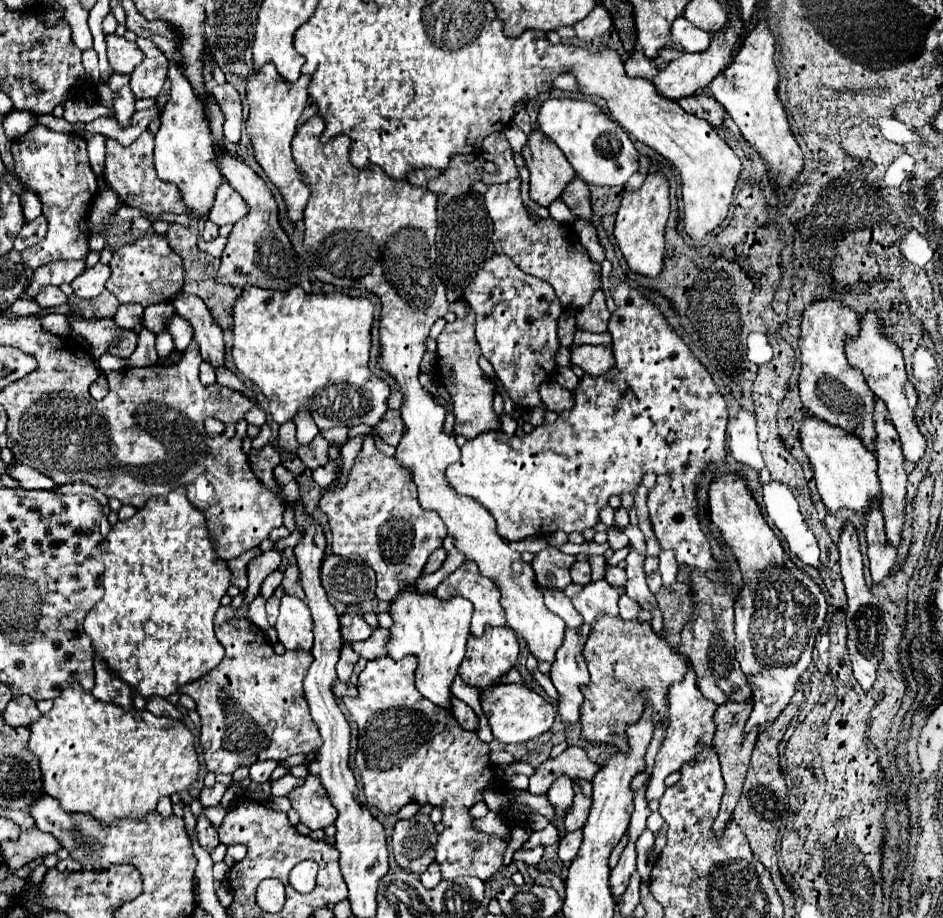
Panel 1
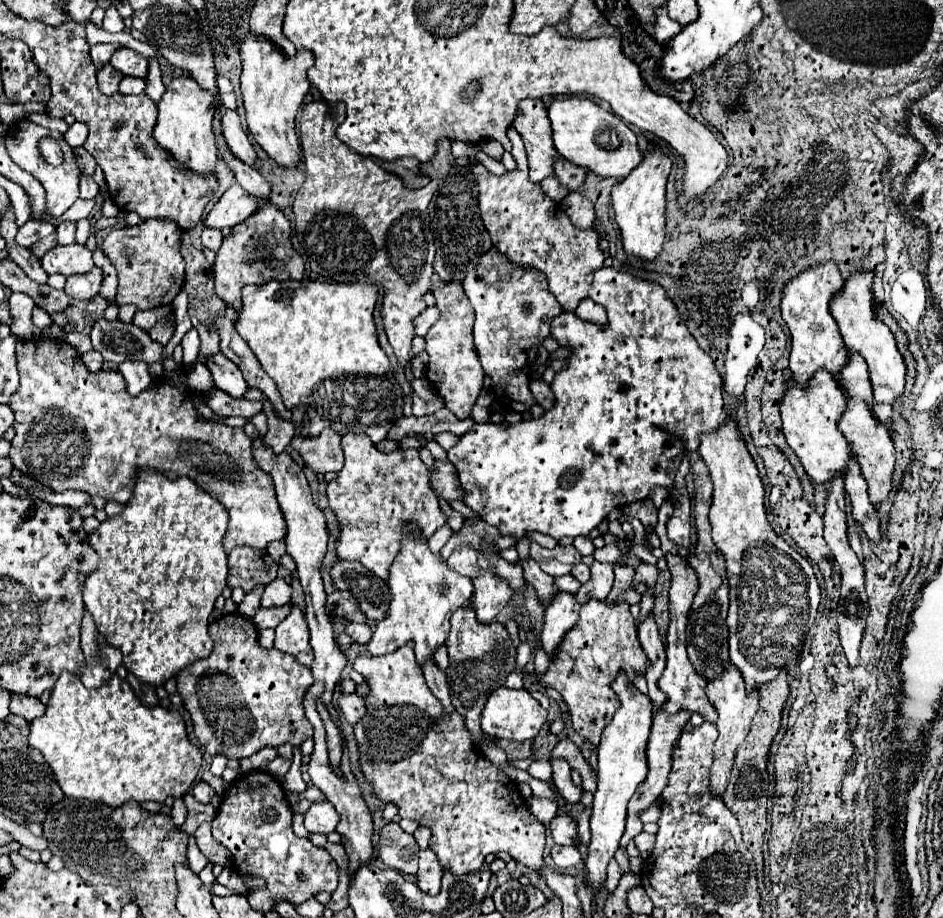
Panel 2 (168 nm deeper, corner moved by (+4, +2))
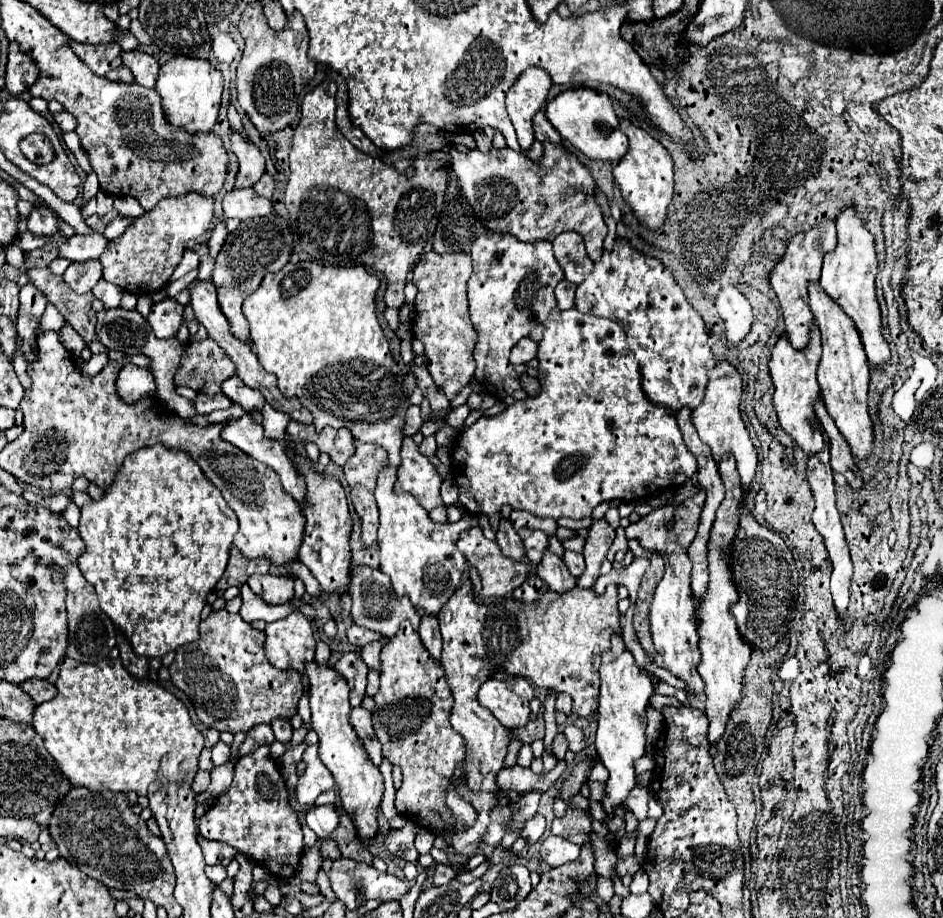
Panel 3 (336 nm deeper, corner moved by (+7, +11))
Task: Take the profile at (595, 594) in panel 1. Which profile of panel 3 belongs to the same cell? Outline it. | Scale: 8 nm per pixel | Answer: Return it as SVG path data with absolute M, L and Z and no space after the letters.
M603 519L593 521L591 533L589 533L585 549L583 549L587 569L577 579L579 587L593 587L597 577L601 577L613 569L611 561L607 559L607 551L613 545L613 539L615 539L615 529L607 521L603 521Z

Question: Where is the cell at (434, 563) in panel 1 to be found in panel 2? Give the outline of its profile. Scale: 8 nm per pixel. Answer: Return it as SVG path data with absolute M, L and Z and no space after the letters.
M444 524L442 528L438 528L436 532L434 532L434 536L428 540L428 544L430 544L430 548L434 550L434 552L438 552L444 544L446 544L446 540L452 536L454 532L452 532L452 528L448 526L448 524Z

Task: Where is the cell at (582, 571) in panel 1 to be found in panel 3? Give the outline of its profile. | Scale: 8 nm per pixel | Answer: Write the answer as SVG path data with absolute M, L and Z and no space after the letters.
M565 551L565 555L563 555L563 561L565 561L567 569L571 571L571 575L575 575L575 577L579 577L579 575L585 571L585 561L583 561L583 555L581 555L581 553Z

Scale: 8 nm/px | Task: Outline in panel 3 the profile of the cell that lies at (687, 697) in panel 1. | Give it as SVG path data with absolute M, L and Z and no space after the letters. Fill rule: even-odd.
M699 489L699 493L685 501L681 507L665 505L655 511L651 511L647 517L641 517L637 523L631 523L625 533L629 539L637 537L641 546L646 550L659 551L661 557L665 559L665 575L661 583L657 585L653 603L651 603L651 633L653 633L653 643L655 643L655 657L653 665L663 667L671 671L677 679L685 681L687 693L689 695L701 695L705 691L705 683L699 679L697 673L697 663L701 661L701 651L699 651L699 635L695 623L691 621L693 617L693 603L691 603L691 559L687 555L687 549L691 541L695 539L695 529L697 529L697 519L701 513L701 507L705 503L705 491ZM673 521L673 529L665 529L667 523Z

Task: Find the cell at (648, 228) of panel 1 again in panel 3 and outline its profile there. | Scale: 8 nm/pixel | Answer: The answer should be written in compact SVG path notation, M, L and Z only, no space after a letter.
M621 119L621 131L629 137L629 151L613 167L613 177L615 183L621 189L623 201L631 207L633 215L639 219L639 223L649 229L657 231L665 223L667 215L667 205L671 203L673 197L673 161L667 149L655 141L649 133L645 133L641 127L635 127L631 121Z

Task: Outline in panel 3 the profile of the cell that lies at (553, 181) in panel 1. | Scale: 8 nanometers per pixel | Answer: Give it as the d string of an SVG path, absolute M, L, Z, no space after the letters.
M529 67L525 75L507 93L507 113L517 131L517 139L523 151L529 151L535 143L533 115L545 105L551 89L551 77L539 67Z

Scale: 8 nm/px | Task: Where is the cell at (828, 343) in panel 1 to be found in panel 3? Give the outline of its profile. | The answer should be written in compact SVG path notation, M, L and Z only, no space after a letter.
M823 221L821 225L813 227L807 233L799 233L793 235L787 251L783 255L783 259L775 265L775 269L771 271L771 287L781 303L781 311L785 317L785 331L787 331L787 339L795 349L805 349L809 345L809 331L815 325L813 313L809 309L809 283L819 283L819 275L821 275L821 265L823 265L823 255L833 251L833 247L837 245L837 233L835 233L835 223L831 221Z

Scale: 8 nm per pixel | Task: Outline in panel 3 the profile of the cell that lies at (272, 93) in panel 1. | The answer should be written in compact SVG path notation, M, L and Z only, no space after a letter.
M259 3L249 5L239 21L239 31L245 39L243 57L237 65L237 99L259 133L275 133L289 127L299 111L303 87L315 75L315 63L307 59L309 35L299 13L285 25L283 31L273 31L267 25Z

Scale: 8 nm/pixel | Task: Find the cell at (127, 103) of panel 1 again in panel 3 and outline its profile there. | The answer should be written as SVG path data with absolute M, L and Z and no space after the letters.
M71 43L73 51L89 65L89 69L103 77L113 67L121 67L121 47L117 43L101 43L101 45L87 45L87 43Z

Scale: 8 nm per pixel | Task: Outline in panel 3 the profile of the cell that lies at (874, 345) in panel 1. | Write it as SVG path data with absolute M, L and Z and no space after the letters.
M845 209L837 219L837 247L835 251L825 255L823 271L821 271L821 287L823 291L835 299L835 303L845 309L845 315L855 323L859 337L863 339L865 353L869 357L871 367L885 369L891 361L889 343L883 337L881 327L881 309L875 297L875 275L877 275L877 257L875 257L875 241L873 235L865 229L863 221L855 215L853 209Z

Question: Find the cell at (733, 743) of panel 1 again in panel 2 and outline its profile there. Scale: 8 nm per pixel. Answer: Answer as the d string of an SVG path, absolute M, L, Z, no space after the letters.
M728 664L726 670L718 678L708 680L704 692L706 692L708 700L712 702L712 706L718 712L716 726L718 726L718 732L720 732L720 736L714 744L714 762L712 762L712 768L710 768L710 786L712 786L714 794L722 794L724 786L728 786L728 776L730 776L730 770L732 770L732 760L734 760L736 748L744 742L744 736L748 734L750 722L756 714L758 692L754 692L754 690L748 692L746 690L744 680L740 676L740 670L734 664Z

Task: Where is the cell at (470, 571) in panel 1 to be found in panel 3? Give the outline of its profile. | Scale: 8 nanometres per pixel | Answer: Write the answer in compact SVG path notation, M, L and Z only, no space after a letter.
M471 527L471 529L463 531L459 535L457 549L465 555L467 563L477 569L477 573L481 577L481 583L483 583L483 589L481 589L483 599L489 599L489 597L505 597L507 593L511 593L513 589L517 589L527 579L527 575L529 575L529 563L525 563L525 561L517 563L517 561L501 555L499 545L495 541L489 541L483 535L481 527Z

